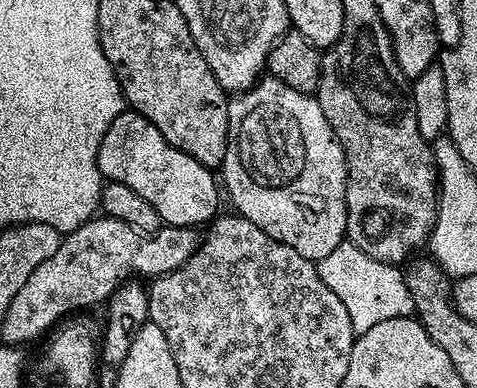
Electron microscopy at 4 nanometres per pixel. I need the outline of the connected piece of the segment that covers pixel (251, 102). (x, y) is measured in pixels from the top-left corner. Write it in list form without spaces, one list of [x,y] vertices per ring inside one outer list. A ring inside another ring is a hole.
[[[273,78],[259,79],[253,88],[229,101],[230,125],[226,153],[220,165],[224,188],[230,191],[237,215],[251,220],[268,238],[296,250],[315,262],[331,254],[347,239],[346,234],[346,155],[317,99],[297,92]]]

